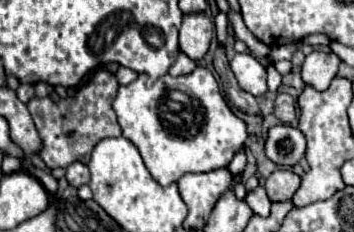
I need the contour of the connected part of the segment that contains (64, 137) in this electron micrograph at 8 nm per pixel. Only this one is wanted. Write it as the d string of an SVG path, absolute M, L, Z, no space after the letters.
M97 69L91 75L91 79L85 85L81 85L71 97L63 97L59 101L53 101L51 97L43 97L43 99L33 97L27 103L43 143L37 155L43 159L43 163L49 169L55 169L55 167L65 169L75 161L81 161L87 165L91 159L93 147L101 139L121 135L121 127L117 127L117 117L113 115L113 109L111 109L111 103L117 95L117 87L119 83L113 73L105 69Z

